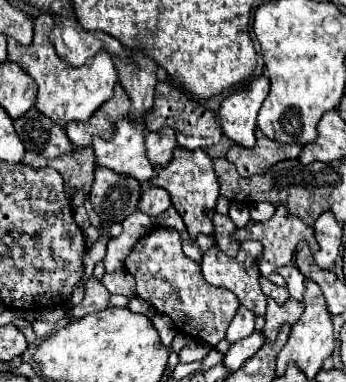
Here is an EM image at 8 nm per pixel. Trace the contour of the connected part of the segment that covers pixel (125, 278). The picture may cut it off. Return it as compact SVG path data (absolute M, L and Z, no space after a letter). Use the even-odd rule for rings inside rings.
M125 267L117 269L115 273L105 273L101 283L111 291L111 293L121 293L125 297L133 297L135 295L135 281L133 275L129 271L125 271Z

